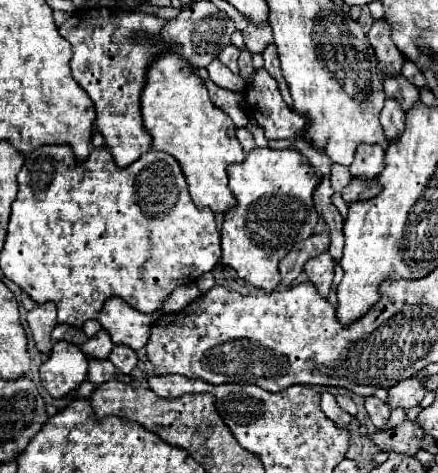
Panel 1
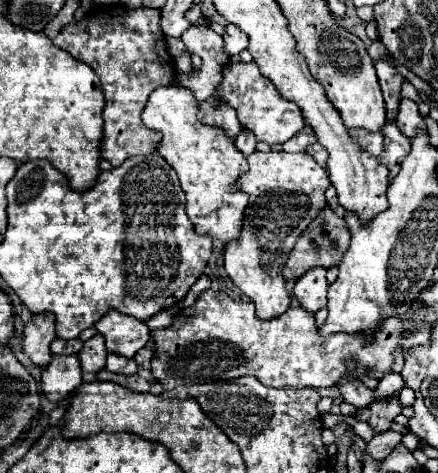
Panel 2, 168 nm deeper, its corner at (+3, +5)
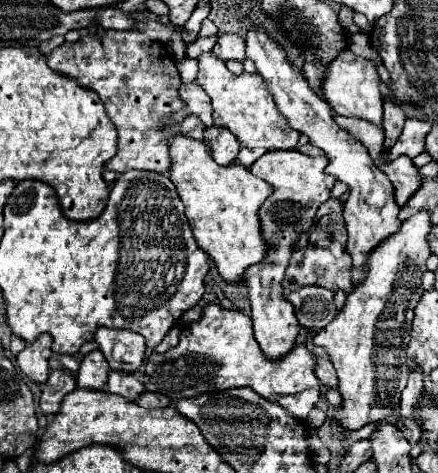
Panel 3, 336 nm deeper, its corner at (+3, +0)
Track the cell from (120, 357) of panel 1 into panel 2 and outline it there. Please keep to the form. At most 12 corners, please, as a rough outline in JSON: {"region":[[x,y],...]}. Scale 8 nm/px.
{"region":[[107,356],[109,372],[131,374],[137,372],[135,360],[125,356]]}

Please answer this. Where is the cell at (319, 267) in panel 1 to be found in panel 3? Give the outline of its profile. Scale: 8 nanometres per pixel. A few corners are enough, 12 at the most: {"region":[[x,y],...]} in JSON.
{"region":[[305,285],[289,293],[299,323],[323,329],[337,313],[333,291]]}

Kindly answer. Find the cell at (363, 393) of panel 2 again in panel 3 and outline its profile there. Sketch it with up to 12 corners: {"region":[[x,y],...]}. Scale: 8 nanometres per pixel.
{"region":[[317,357],[315,375],[337,389],[339,379],[329,359]]}

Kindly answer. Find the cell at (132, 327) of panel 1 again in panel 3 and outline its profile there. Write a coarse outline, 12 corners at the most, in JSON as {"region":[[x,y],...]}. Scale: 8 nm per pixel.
{"region":[[99,327],[95,341],[111,369],[133,373],[145,339],[129,329]]}

